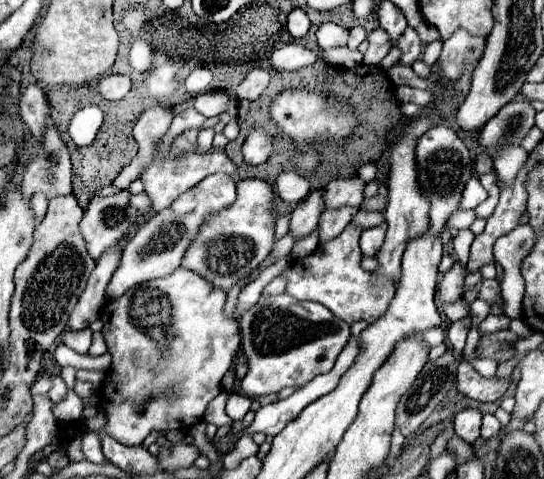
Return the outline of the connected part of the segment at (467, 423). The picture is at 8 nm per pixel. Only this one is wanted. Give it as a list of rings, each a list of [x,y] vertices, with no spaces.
[[[467,407],[463,411],[459,411],[455,415],[455,433],[467,441],[473,443],[479,437],[479,429],[481,429],[481,411],[475,407]]]

